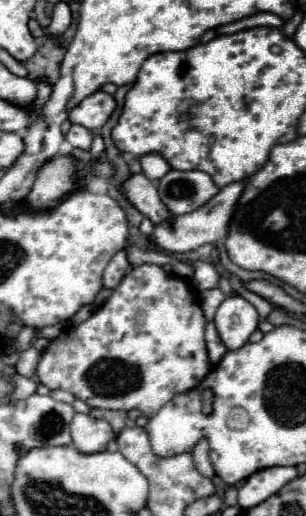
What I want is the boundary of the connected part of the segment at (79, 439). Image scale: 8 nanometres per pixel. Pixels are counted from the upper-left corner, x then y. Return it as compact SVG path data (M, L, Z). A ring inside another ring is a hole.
M76 413L72 419L72 443L82 453L98 453L104 451L108 441L114 439L114 431L108 421L96 419L84 413Z

